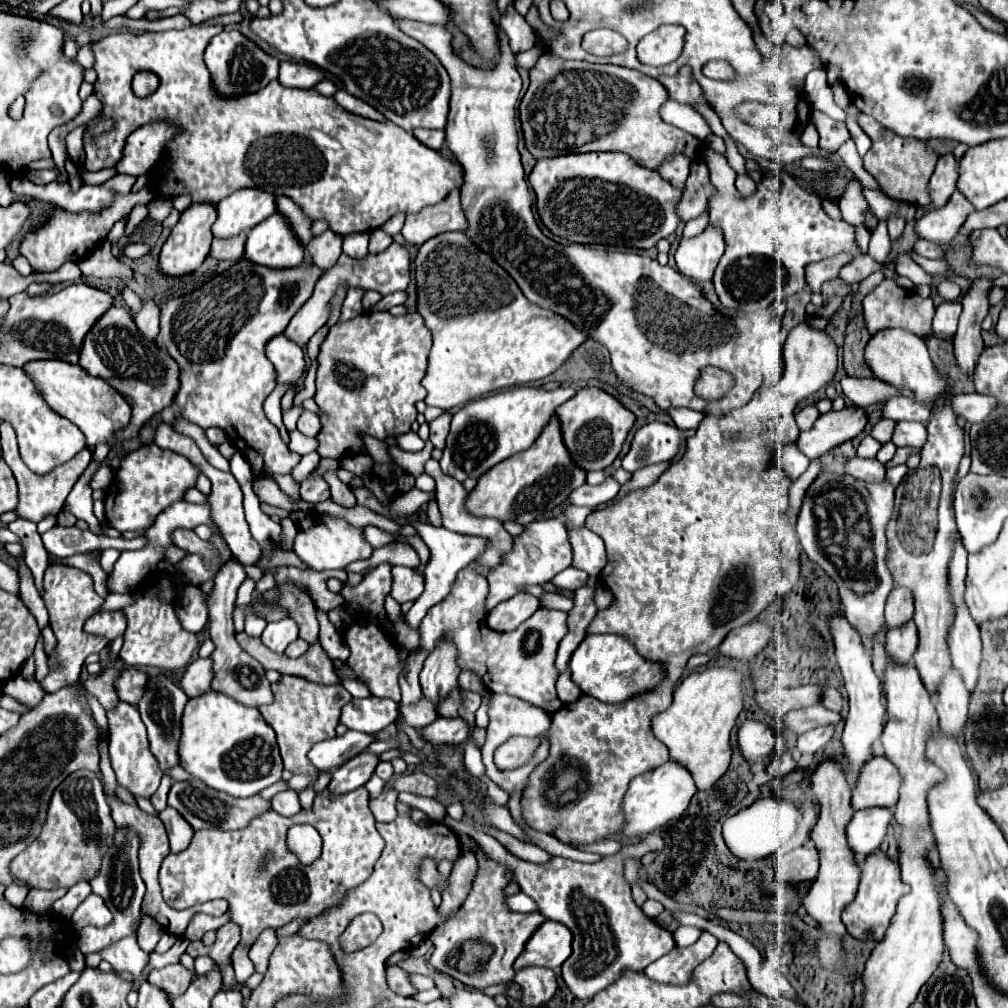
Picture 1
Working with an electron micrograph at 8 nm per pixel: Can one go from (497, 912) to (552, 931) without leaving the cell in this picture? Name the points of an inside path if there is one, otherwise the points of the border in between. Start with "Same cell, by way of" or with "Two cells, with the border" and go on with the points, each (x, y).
Two cells, with the border (516, 971), (514, 969), (515, 960), (523, 953), (529, 938), (533, 936), (535, 930), (546, 919)

